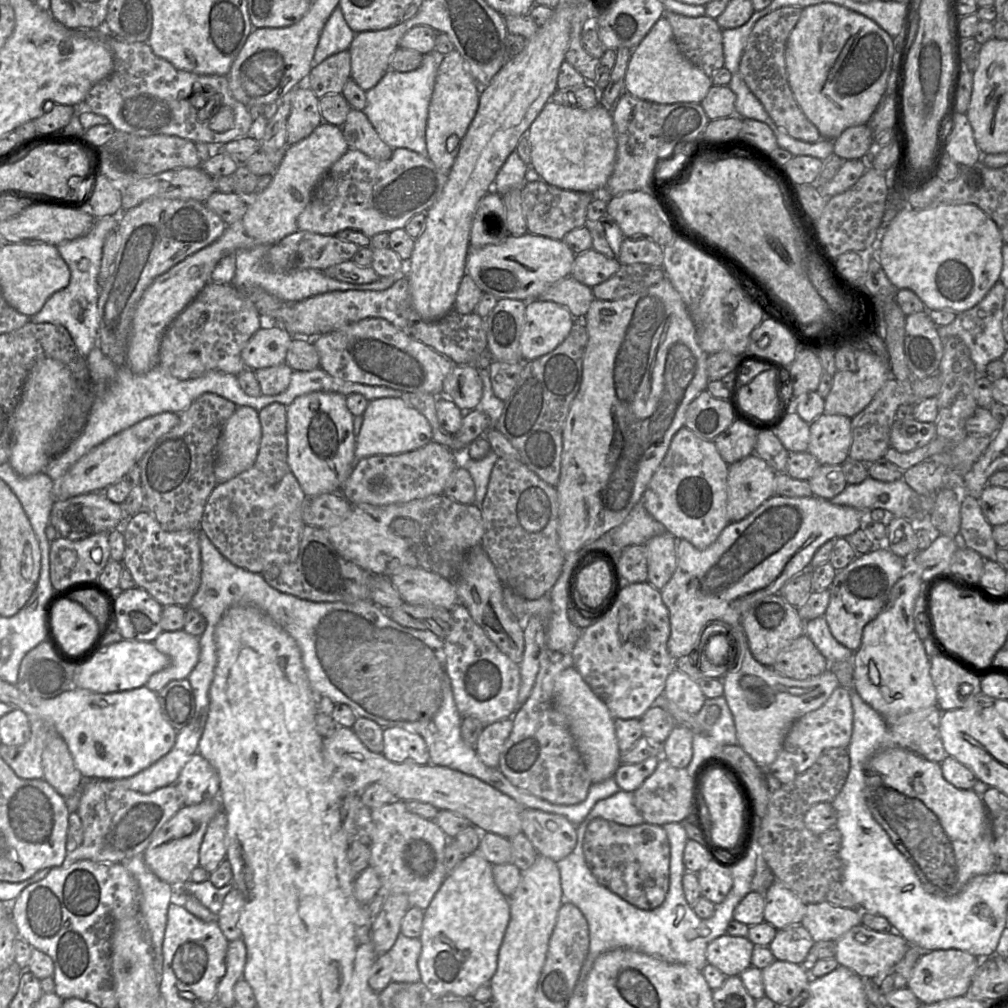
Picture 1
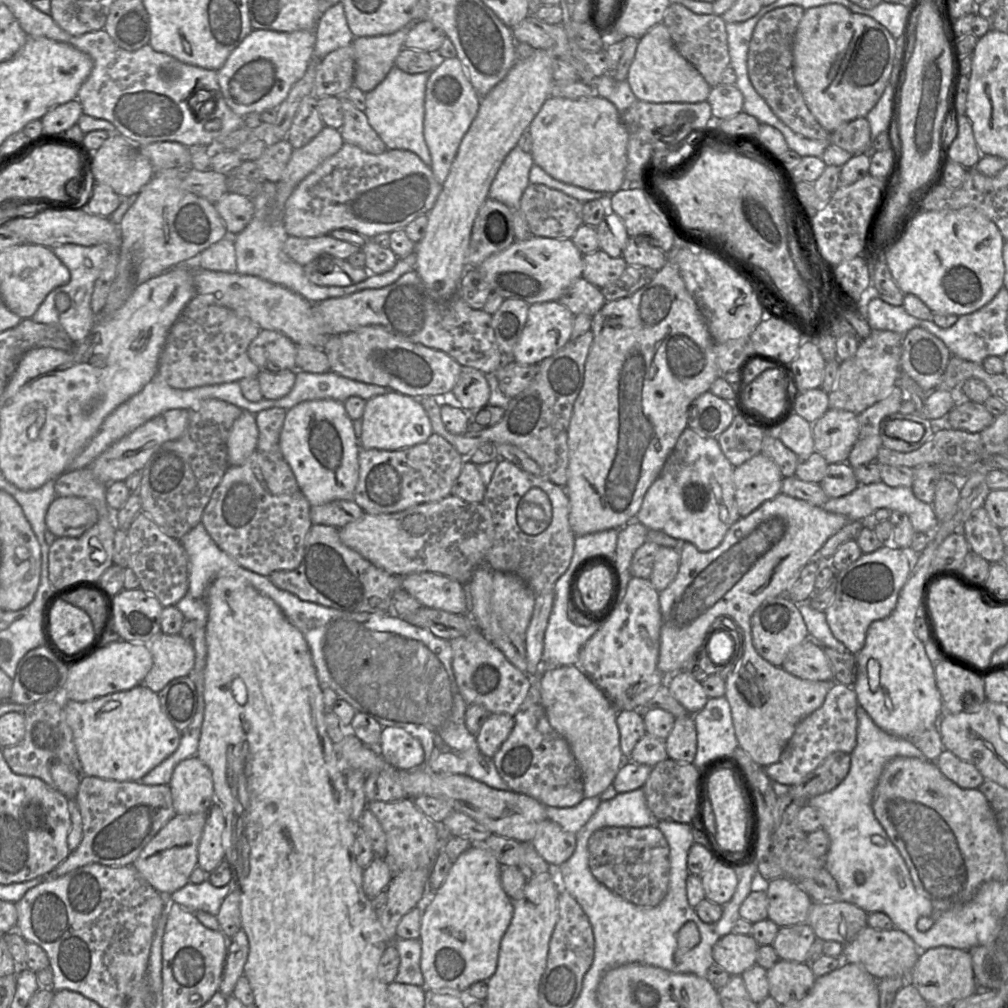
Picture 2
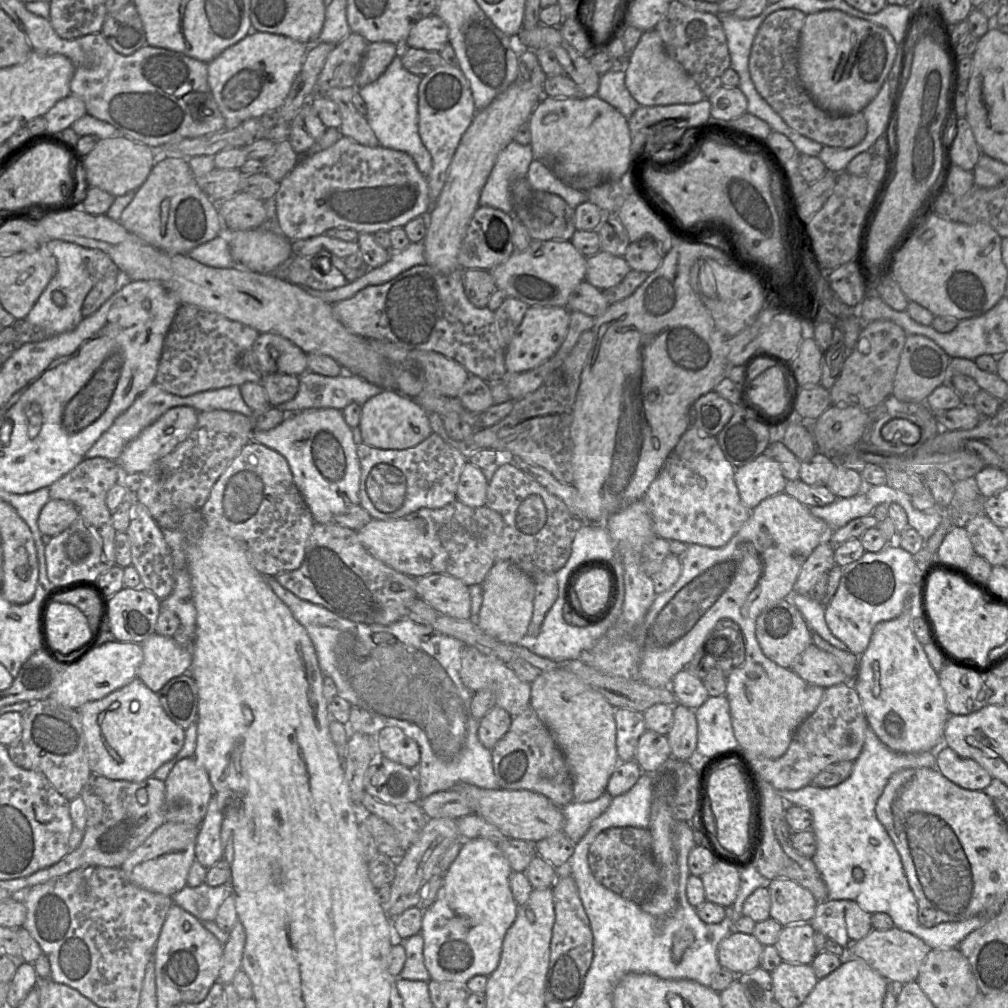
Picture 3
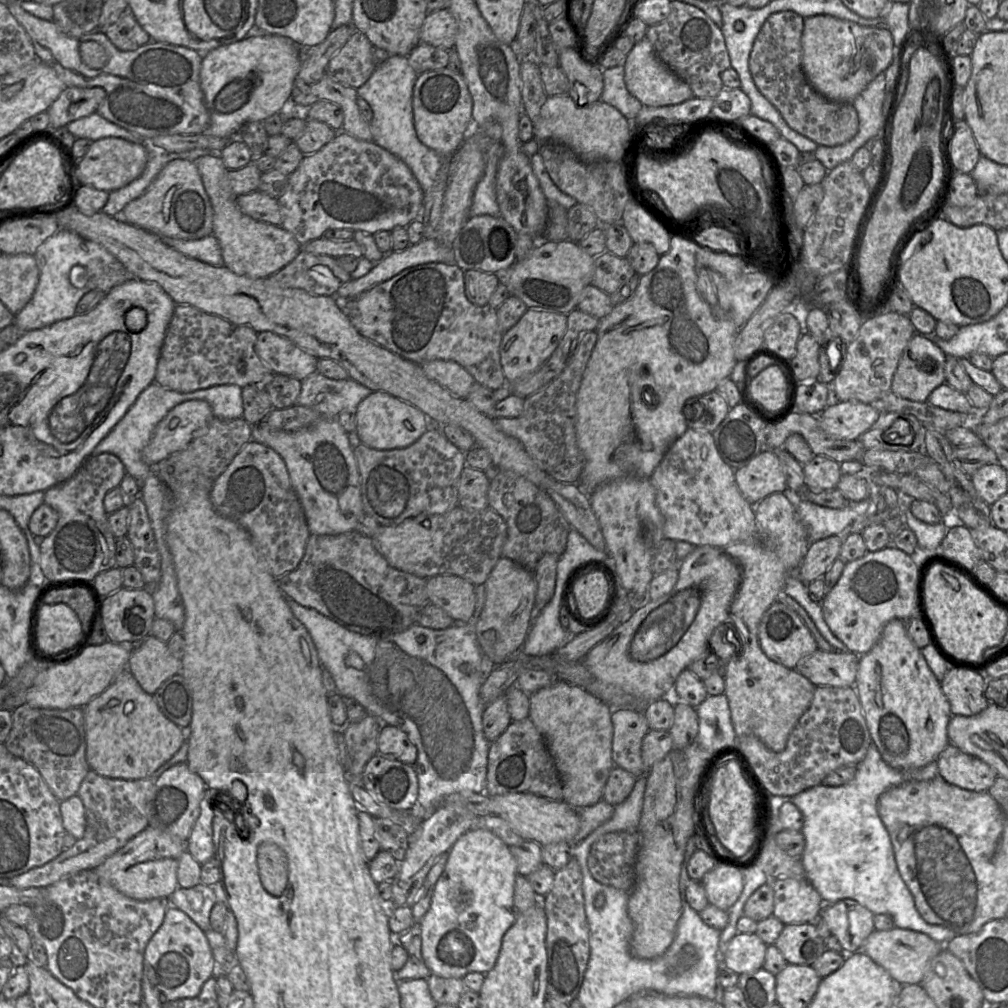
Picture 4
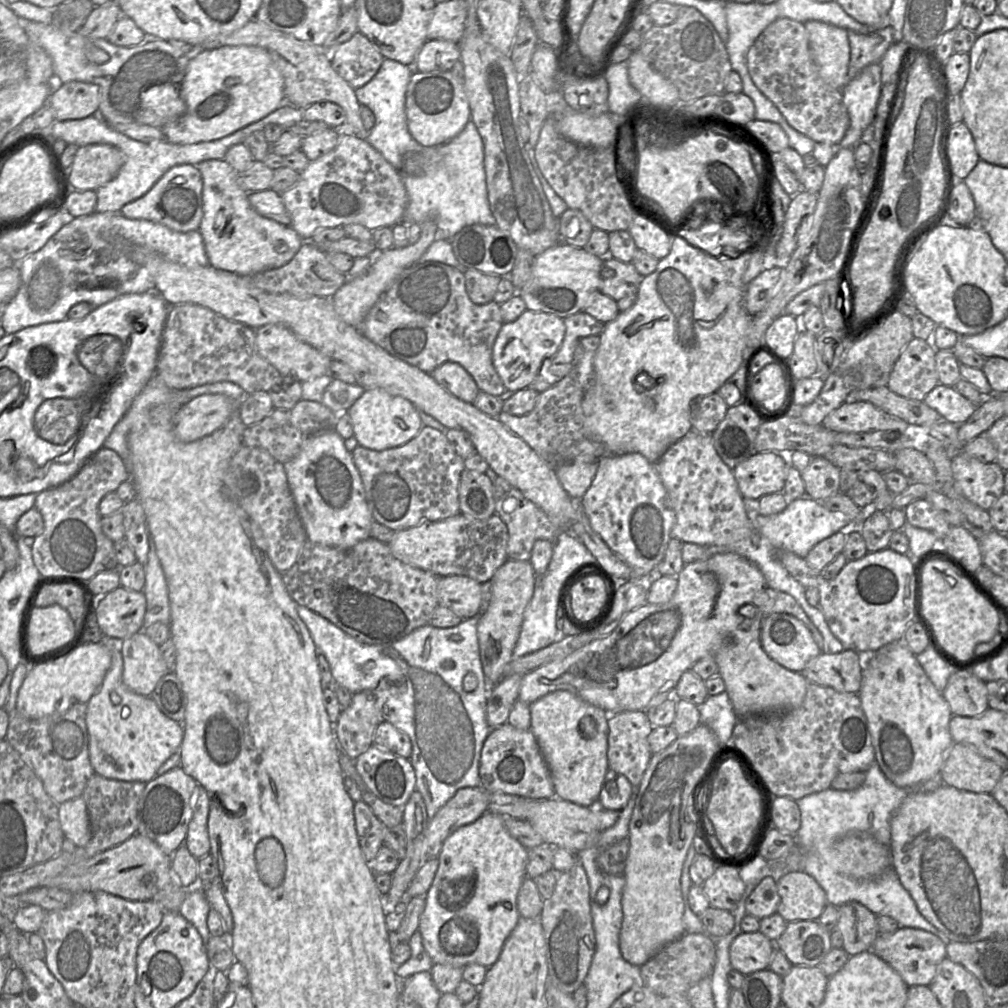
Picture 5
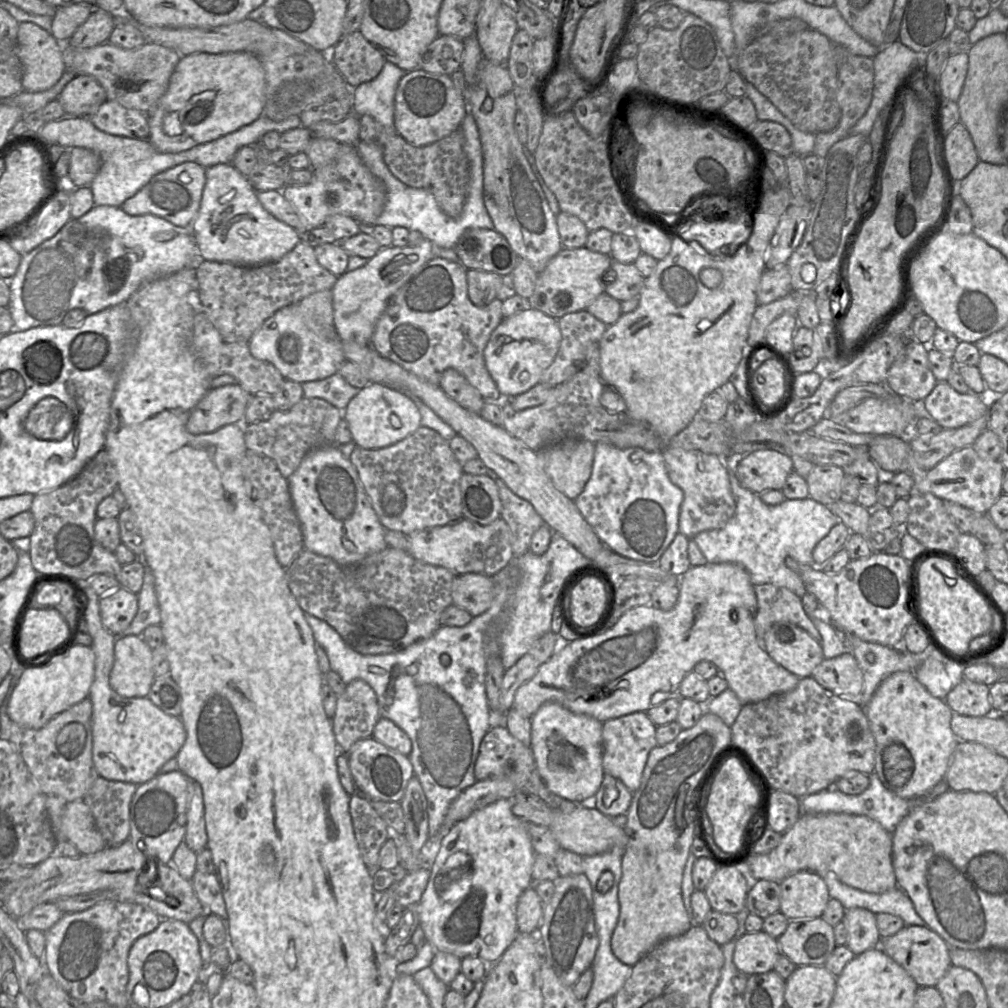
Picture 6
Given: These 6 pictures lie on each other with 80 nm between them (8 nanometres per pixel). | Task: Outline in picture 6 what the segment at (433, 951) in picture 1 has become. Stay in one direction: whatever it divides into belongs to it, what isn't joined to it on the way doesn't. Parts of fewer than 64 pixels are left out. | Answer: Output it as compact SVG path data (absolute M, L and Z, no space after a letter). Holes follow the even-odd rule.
M514 797L503 798L475 811L468 818L456 823L443 836L440 843L434 849L432 856L427 856L432 857L429 863L430 877L418 904L419 926L423 929L426 939L432 944L435 951L448 952L460 959L467 956L476 956L482 959L485 963L496 963L517 936L518 900L523 891L533 885L532 869L536 853L527 831L528 823L532 822L525 821L515 816L512 812L513 804Z

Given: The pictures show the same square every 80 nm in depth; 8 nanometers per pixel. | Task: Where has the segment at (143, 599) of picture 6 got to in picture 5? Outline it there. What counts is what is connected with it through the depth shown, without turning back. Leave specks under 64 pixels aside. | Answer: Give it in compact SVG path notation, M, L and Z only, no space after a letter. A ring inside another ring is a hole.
M149 536L148 561L144 565L145 585L143 593L146 598L146 612L143 626L161 622L169 626L170 604L165 575L156 554L152 538Z

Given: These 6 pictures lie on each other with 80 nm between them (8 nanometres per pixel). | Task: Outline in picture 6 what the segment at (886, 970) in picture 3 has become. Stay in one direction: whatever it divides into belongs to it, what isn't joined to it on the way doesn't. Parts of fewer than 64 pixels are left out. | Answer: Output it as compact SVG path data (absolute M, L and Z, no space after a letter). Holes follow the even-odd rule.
M906 925L896 934L882 938L879 947L903 967L918 986L935 987L952 966L949 945L926 926Z

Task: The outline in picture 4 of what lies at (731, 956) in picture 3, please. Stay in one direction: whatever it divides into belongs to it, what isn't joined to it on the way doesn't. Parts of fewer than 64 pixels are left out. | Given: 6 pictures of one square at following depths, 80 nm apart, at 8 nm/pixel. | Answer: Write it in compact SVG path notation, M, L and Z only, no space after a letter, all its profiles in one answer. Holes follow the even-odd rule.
M737 933L728 943L723 965L738 975L763 968L767 946L755 933Z

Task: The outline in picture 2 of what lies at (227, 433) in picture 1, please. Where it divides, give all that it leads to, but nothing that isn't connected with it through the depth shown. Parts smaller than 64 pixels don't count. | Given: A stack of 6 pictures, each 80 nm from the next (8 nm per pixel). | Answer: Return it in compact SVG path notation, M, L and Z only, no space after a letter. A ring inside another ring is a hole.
M249 411L235 420L228 437L228 463L229 466L240 466L257 450L259 432L256 416Z

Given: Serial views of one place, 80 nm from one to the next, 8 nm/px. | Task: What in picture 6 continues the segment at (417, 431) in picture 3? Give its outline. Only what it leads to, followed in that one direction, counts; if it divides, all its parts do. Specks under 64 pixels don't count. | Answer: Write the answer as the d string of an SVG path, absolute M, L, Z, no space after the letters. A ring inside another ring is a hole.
M369 383L349 401L343 411L352 441L363 449L380 449L395 444L421 426L420 412L415 403L403 393L386 385Z

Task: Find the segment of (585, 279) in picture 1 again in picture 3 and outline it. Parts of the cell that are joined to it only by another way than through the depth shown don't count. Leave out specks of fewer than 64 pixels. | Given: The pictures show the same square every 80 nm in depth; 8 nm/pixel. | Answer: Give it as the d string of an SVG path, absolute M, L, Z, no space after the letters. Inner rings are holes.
M600 250L587 257L586 280L600 291L620 283L631 267L625 258Z

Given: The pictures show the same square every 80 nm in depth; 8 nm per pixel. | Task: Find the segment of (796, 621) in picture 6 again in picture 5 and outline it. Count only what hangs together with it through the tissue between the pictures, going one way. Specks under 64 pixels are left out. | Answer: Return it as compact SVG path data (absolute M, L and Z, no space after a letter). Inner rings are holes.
M770 587L764 589L764 594L765 604L762 606L763 618L776 613L789 614L797 618L810 630L816 644L821 652L823 652L825 644L821 633L791 595L785 592L776 591Z

